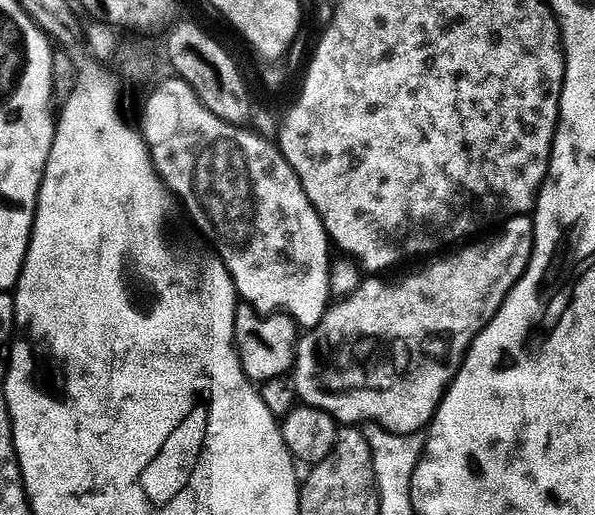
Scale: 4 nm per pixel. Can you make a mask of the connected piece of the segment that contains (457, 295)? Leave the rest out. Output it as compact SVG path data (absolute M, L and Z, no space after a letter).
M528 214L512 215L511 218L504 220L504 222L500 224L499 230L501 230L501 232L499 232L498 235L493 235L490 237L490 239L483 240L482 243L470 242L468 245L461 245L461 246L458 246L456 249L453 249L453 250L458 249L458 251L450 250L448 253L445 253L445 254L450 253L450 255L442 254L440 257L430 258L428 261L425 261L425 262L430 261L430 263L423 264L422 267L418 269L418 271L409 271L406 273L406 275L399 276L398 279L385 279L389 277L362 278L361 283L358 285L357 288L355 288L353 292L351 292L349 295L340 296L340 298L338 298L336 301L330 302L329 306L325 308L323 317L319 317L319 321L313 327L308 328L308 330L306 330L304 334L302 334L300 338L298 338L297 346L295 348L296 354L294 354L294 357L293 357L293 370L291 372L291 378L293 380L293 390L295 392L296 398L300 400L302 404L323 408L326 412L328 412L329 415L332 415L333 418L337 420L338 424L341 424L341 425L364 424L365 419L368 415L373 415L373 423L375 423L375 415L377 415L377 411L373 411L373 409L375 409L375 407L373 407L373 387L377 387L377 377L379 377L379 383L381 383L381 385L383 385L383 381L387 381L387 383L389 383L389 379L391 379L391 377L393 377L393 381L395 381L395 379L399 377L399 379L401 379L401 381L405 383L403 387L405 387L405 389L409 391L409 395L417 395L417 397L425 397L425 395L427 395L427 397L443 398L445 396L445 390L449 388L449 382L453 380L453 378L455 377L455 373L457 372L459 368L461 368L462 361L465 360L465 354L467 353L467 349L471 345L471 341L474 339L474 337L476 337L477 334L479 334L479 332L481 332L481 330L483 329L483 325L487 325L487 321L491 321L491 317L495 317L495 313L499 309L499 305L503 305L503 301L507 297L507 293L515 285L515 281L517 280L517 278L519 278L521 274L523 274L523 272L525 272L525 266L529 264L529 258L531 257L531 249L533 248L533 220L532 218L530 218Z

